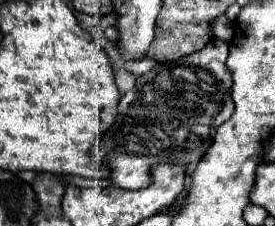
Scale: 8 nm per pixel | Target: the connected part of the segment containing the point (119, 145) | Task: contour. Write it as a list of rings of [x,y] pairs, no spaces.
[[[209,42],[203,50],[175,62],[157,64],[139,76],[135,88],[119,102],[117,120],[95,146],[95,158],[111,166],[111,180],[119,188],[139,190],[151,184],[151,166],[161,162],[193,168],[211,146],[219,126],[233,114],[231,72],[225,66],[229,44]]]

